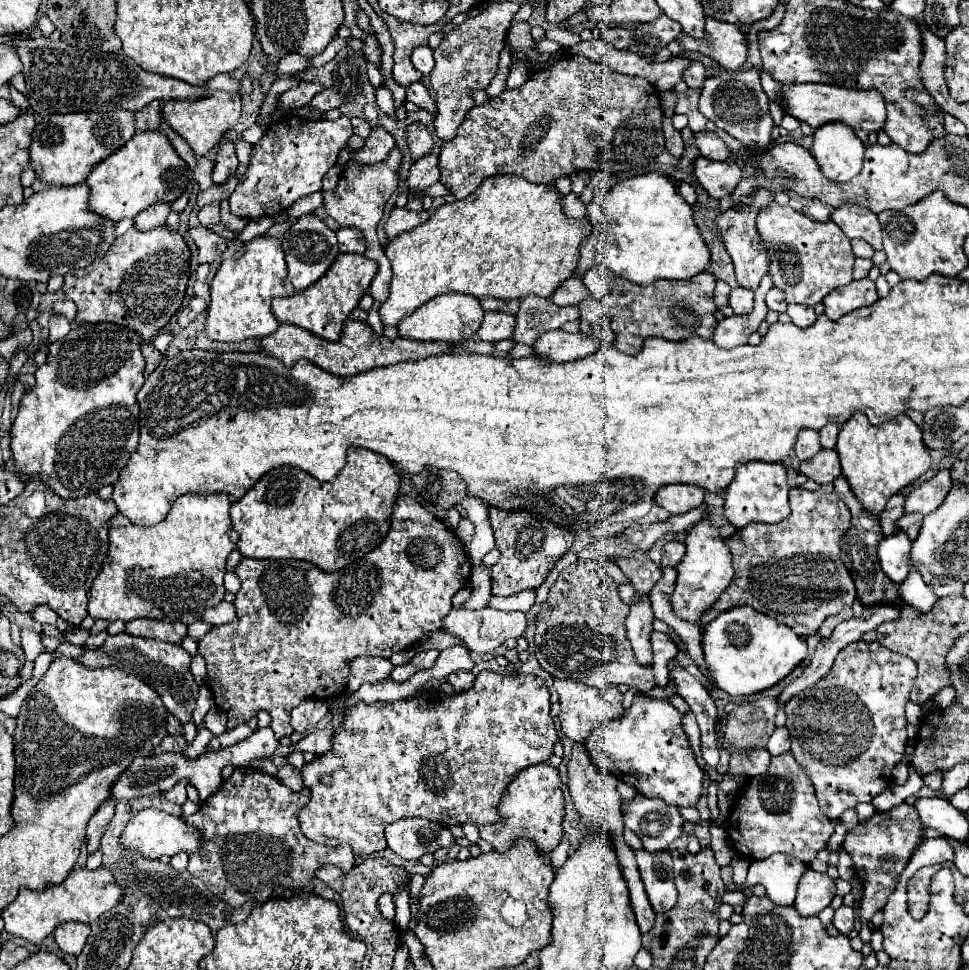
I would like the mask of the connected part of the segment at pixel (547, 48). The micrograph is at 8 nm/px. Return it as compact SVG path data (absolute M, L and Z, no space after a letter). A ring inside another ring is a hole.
M546 37L541 40L535 41L535 47L538 53L540 54L544 54L544 53L553 54L556 52L561 52L558 50L561 50L561 49L564 50L564 48L561 45L559 45L558 43L555 43L552 40L549 40Z

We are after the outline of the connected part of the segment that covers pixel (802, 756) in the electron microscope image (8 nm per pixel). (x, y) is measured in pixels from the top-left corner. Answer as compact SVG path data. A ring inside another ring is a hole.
M878 640L854 642L838 652L830 672L814 684L812 690L796 694L786 706L786 728L792 738L792 754L804 768L816 788L822 812L830 820L838 820L846 810L860 802L870 802L892 782L892 770L902 760L906 748L906 718L904 706L916 678L912 658L884 648Z

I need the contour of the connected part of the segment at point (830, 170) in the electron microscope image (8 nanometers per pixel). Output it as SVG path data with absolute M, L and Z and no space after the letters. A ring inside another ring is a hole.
M828 122L814 132L812 154L826 178L836 182L852 180L862 170L864 144L850 126Z

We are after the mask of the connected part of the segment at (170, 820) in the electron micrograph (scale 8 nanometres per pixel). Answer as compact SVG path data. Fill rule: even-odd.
M148 808L148 810L138 812L128 822L128 826L122 834L122 844L126 848L140 850L148 858L160 858L160 856L174 856L178 852L190 854L192 850L200 850L200 846L204 844L204 834L202 834L202 830L196 830L196 826L188 826L188 822L184 822L178 816L166 814L156 808Z

